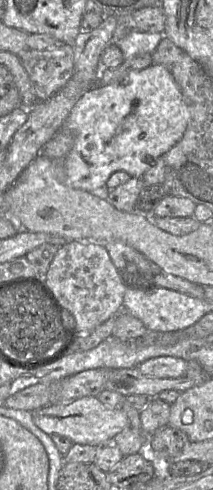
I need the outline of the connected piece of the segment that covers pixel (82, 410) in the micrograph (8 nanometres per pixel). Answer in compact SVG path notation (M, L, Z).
M82 397L69 403L50 404L32 412L33 421L46 434L57 434L74 444L101 447L130 426L129 418L120 408L110 408L96 397Z

